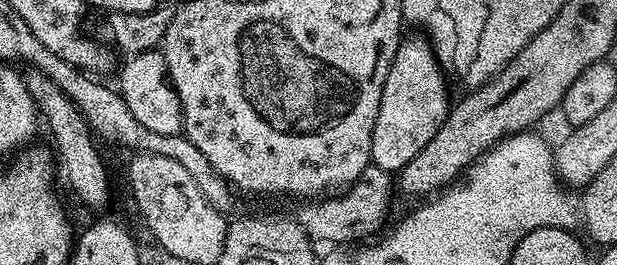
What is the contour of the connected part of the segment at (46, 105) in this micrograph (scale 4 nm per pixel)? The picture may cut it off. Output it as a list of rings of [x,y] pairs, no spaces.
[[[30,66],[24,67],[21,72],[23,85],[31,96],[32,102],[40,115],[45,118],[45,128],[51,131],[55,139],[53,152],[63,163],[63,172],[67,175],[67,184],[79,195],[79,200],[87,208],[103,208],[111,200],[111,180],[107,177],[107,168],[103,165],[103,156],[99,153],[100,145],[93,135],[91,127],[79,113],[79,107],[63,93],[61,86],[53,83],[53,78],[41,74],[41,70]]]

